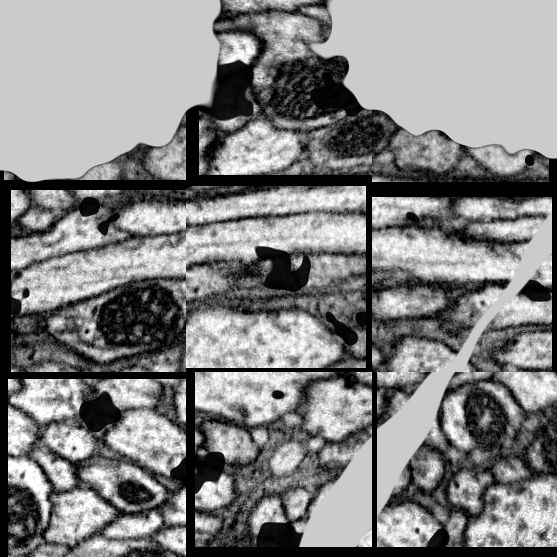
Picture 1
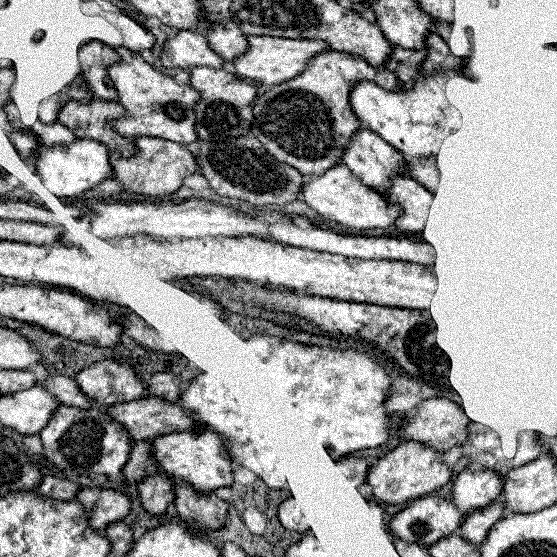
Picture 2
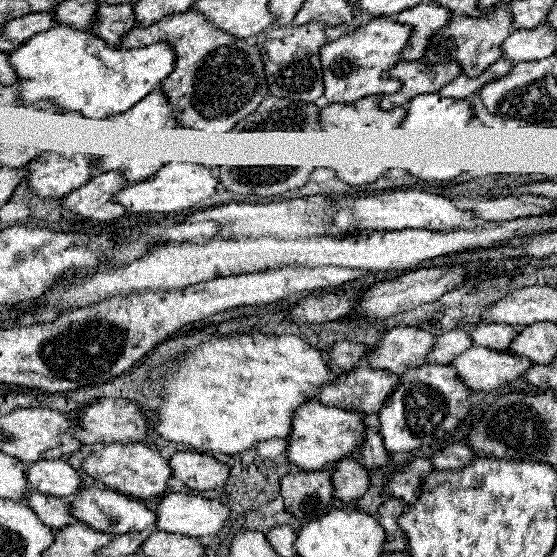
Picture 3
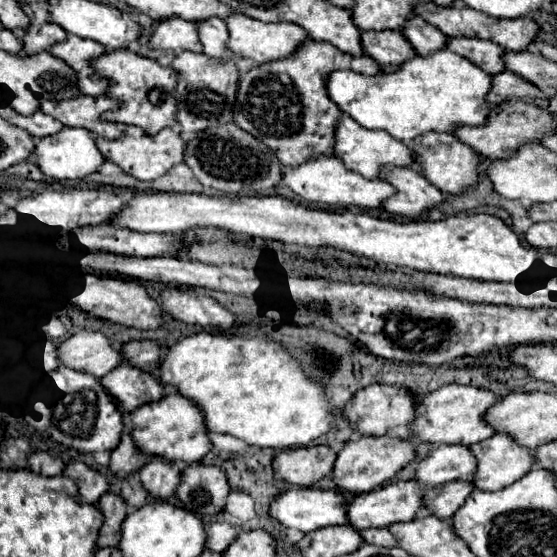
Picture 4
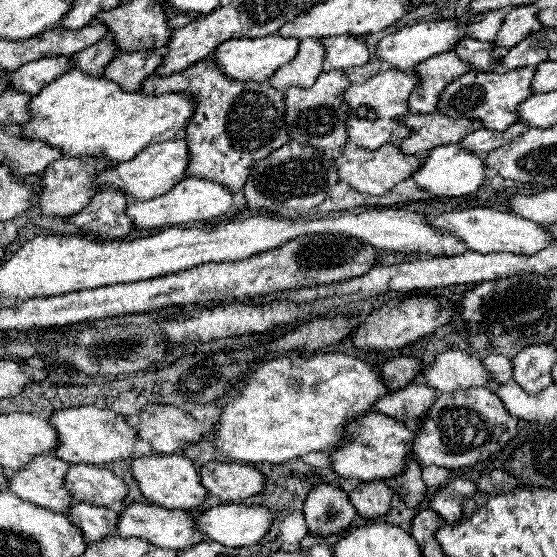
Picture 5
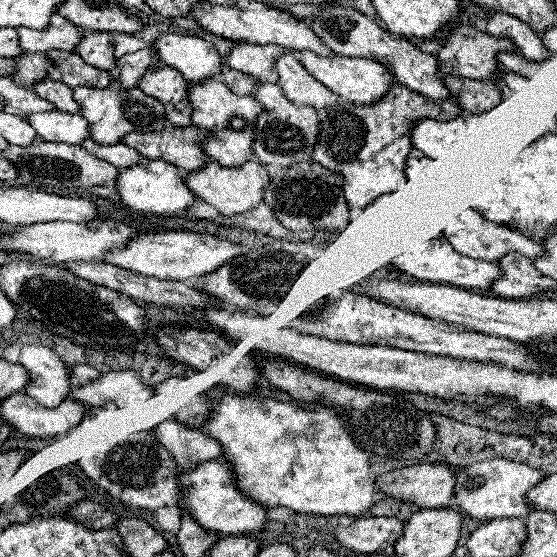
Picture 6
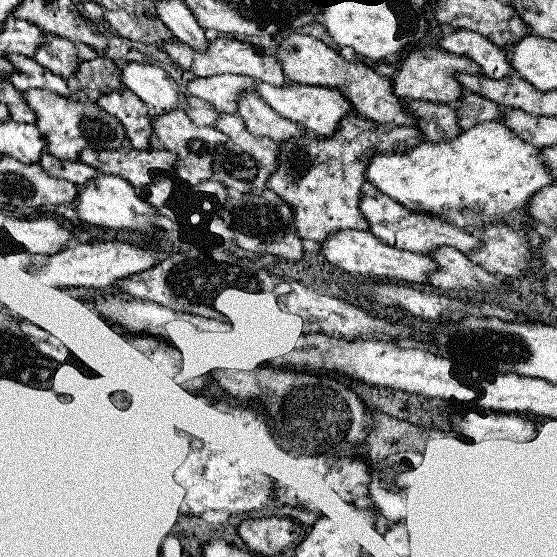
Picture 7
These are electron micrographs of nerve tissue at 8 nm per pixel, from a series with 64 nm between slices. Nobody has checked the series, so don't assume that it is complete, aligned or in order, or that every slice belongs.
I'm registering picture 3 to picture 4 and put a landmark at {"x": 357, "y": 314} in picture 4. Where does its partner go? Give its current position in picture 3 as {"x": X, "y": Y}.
{"x": 143, "y": 328}

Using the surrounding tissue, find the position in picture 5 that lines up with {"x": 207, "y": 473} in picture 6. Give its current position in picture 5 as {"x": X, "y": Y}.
{"x": 398, "y": 429}

